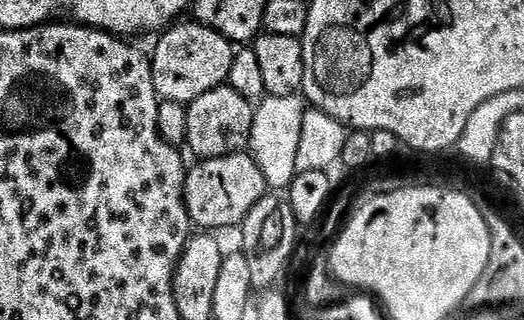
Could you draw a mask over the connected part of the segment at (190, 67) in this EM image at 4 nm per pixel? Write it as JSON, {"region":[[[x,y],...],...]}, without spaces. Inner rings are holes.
{"region":[[[197,22],[182,23],[167,27],[157,37],[158,45],[154,48],[154,56],[152,52],[150,69],[159,101],[171,100],[188,106],[200,98],[200,94],[221,88],[229,81],[236,48],[216,30]]]}

